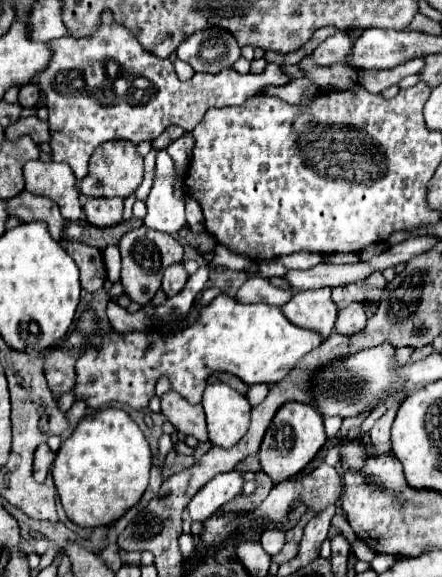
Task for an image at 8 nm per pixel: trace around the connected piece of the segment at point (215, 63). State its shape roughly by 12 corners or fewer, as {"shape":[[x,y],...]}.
{"shape":[[207,27],[179,45],[177,57],[217,73],[241,57],[231,31]]}

